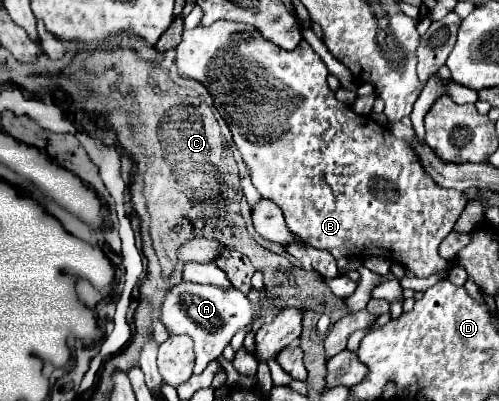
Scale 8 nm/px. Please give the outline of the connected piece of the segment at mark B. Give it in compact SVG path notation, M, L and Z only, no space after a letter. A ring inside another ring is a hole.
M219 20L211 26L199 26L199 28L193 28L193 30L185 30L183 40L177 46L175 62L177 62L177 68L179 68L181 76L203 82L205 88L211 92L211 96L215 100L215 108L219 110L223 120L229 124L231 134L233 134L233 142L237 144L237 148L239 148L239 152L241 152L241 156L243 156L243 160L249 168L253 186L259 190L259 194L263 198L271 198L271 202L275 202L283 210L287 228L297 238L305 240L313 248L331 252L335 258L343 258L343 256L359 256L359 258L383 256L387 260L403 264L407 270L411 270L419 278L427 278L427 276L433 276L433 274L447 274L449 262L439 256L437 246L453 230L459 214L463 212L463 208L467 204L463 200L463 194L459 190L445 190L445 188L437 186L435 182L431 182L431 176L427 176L423 172L417 156L413 154L413 150L407 146L405 140L395 138L387 126L381 126L371 116L355 114L349 104L339 102L335 98L335 92L327 86L327 74L329 74L327 66L323 64L323 60L313 52L313 48L305 40L301 40L295 50L281 50L273 42L267 42L253 26L237 24L237 22L229 22L229 20Z

